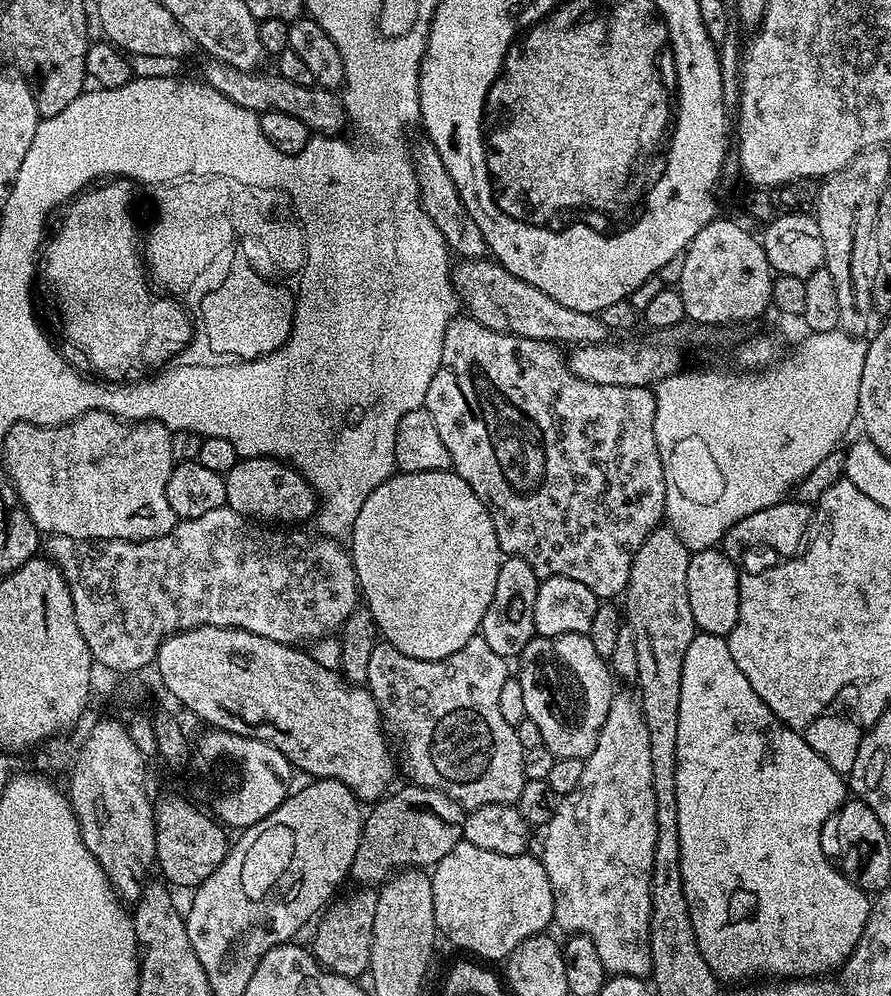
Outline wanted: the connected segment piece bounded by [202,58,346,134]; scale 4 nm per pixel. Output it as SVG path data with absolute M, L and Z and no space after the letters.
M208 58L205 61L203 83L218 90L218 94L230 98L230 102L234 102L246 110L257 114L262 112L294 114L294 118L306 122L308 129L316 134L336 134L341 131L339 128L346 124L346 113L341 97L333 89L321 88L316 84L298 86L298 82L290 82L272 70L247 72L221 60Z

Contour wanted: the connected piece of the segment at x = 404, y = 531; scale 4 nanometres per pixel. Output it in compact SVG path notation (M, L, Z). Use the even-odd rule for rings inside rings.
M451 470L443 472L397 471L386 482L382 482L378 486L378 490L374 490L374 494L370 494L370 498L366 498L366 502L362 502L362 510L358 510L358 518L350 533L351 540L350 555L352 565L356 567L356 583L362 593L363 603L374 618L379 635L387 643L402 650L402 654L410 654L410 658L441 660L454 654L454 650L462 650L462 646L466 646L466 642L470 642L470 638L479 633L482 618L494 598L494 586L498 586L498 570L502 553L498 546L498 534L494 530L494 522L490 518L487 506L456 472Z

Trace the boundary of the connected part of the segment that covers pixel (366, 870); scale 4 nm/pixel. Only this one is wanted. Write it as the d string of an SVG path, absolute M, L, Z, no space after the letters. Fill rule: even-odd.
M407 786L401 792L393 791L385 795L375 805L372 813L365 815L360 830L358 850L354 854L351 879L356 879L360 886L380 886L393 874L410 868L423 869L425 866L434 866L450 850L454 850L457 844L464 840L464 818L466 809L454 798L442 794L433 788L421 788L419 786Z

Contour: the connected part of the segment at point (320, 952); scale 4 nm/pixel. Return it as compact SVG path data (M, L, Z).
M356 891L360 892L354 893L349 900L344 900L341 904L333 903L319 917L319 920L321 920L320 925L316 928L316 937L313 938L312 944L310 943L311 951L314 953L316 961L320 963L321 968L327 968L329 972L349 978L360 978L360 975L365 975L368 972L368 963L372 953L372 931L374 930L374 910L376 909L377 898L375 891Z

